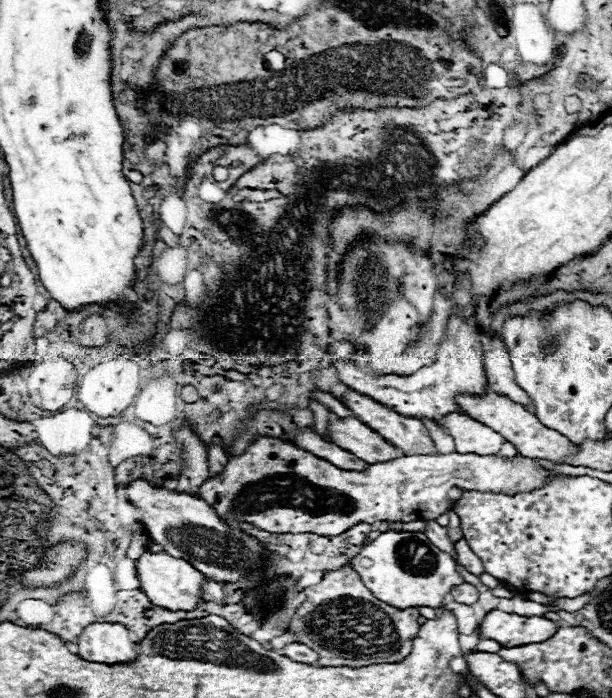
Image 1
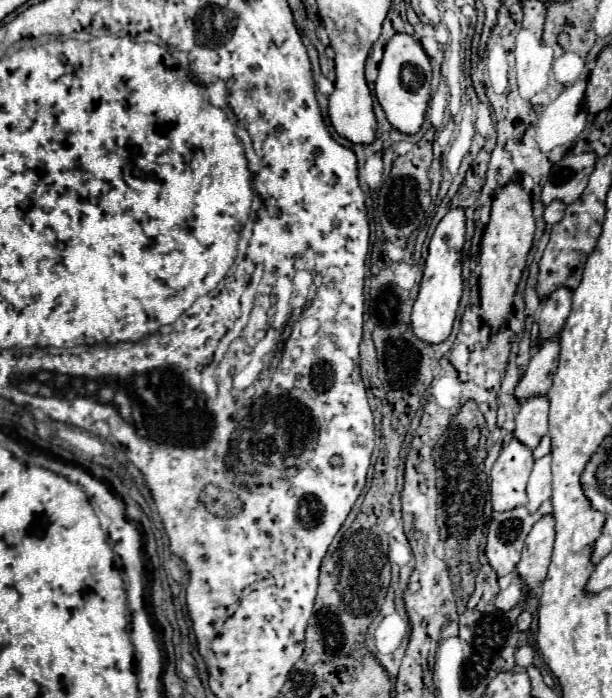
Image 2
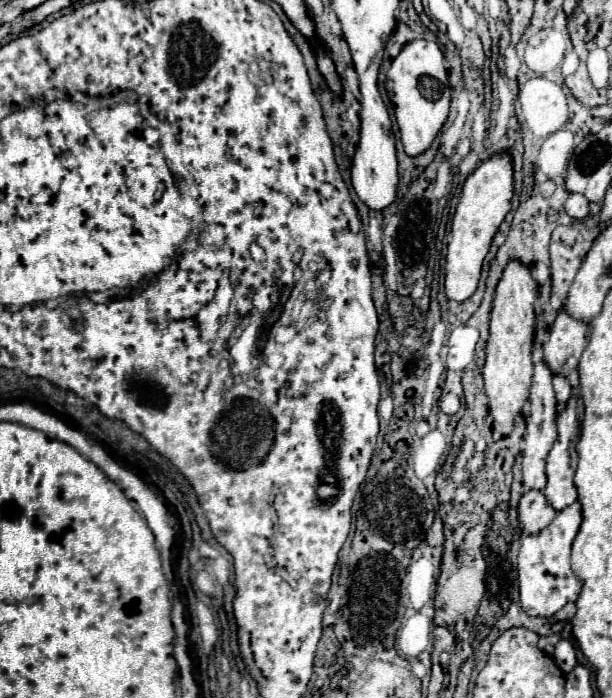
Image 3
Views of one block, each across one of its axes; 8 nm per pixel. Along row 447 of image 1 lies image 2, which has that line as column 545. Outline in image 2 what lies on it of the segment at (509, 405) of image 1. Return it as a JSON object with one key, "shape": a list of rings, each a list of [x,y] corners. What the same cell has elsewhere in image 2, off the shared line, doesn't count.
{"shape":[[[546,514],[542,516],[534,528],[530,530],[522,558],[516,566],[516,572],[524,578],[528,588],[538,588],[544,582],[550,558],[552,558],[552,548],[554,548],[554,538],[556,538],[556,528],[554,528],[554,516]]]}

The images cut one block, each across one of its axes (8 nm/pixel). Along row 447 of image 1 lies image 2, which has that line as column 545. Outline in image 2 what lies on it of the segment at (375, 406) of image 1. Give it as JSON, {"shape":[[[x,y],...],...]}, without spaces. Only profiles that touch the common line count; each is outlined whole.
{"shape":[[[532,396],[526,400],[516,416],[514,436],[528,448],[536,448],[540,438],[548,434],[548,398]]]}

